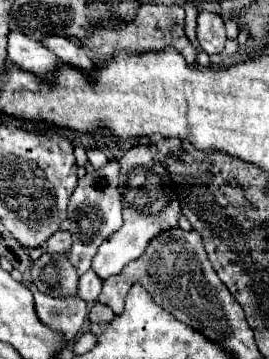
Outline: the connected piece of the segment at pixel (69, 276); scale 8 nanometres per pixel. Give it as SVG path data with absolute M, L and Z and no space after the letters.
M43 253L41 259L37 259L33 263L33 267L45 267L53 263L57 269L59 269L59 283L51 289L51 295L53 297L69 297L69 295L77 295L77 271L75 267L67 261L67 255L65 253L55 253L55 255L49 255L49 253Z

